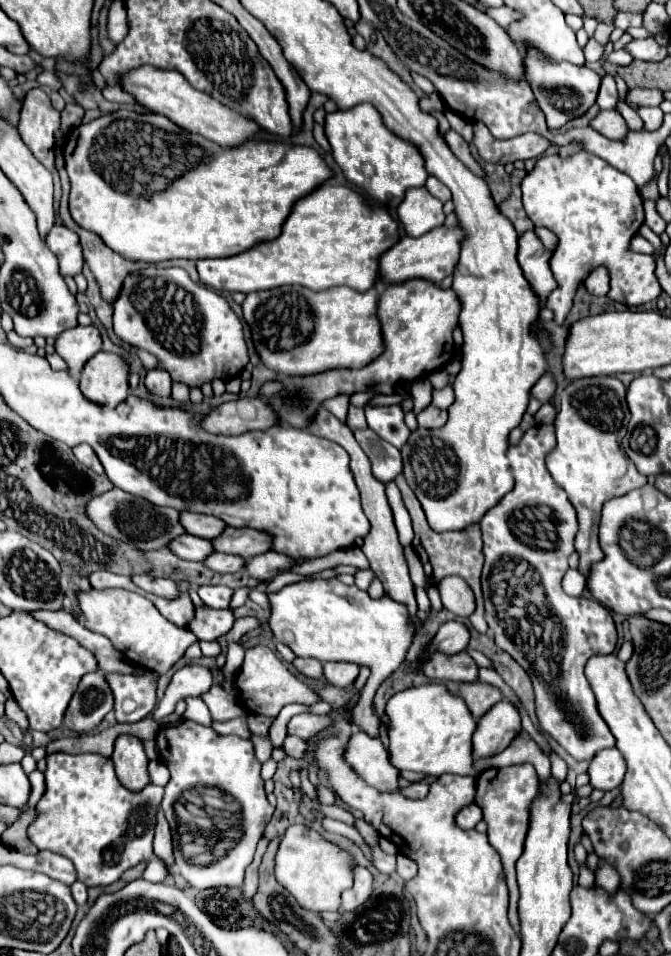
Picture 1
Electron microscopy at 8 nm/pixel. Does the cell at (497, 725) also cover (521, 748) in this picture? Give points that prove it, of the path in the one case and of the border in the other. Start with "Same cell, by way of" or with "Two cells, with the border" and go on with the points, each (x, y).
Two cells, with the border (475, 760), (499, 755), (504, 749), (511, 746), (513, 740), (523, 730)

